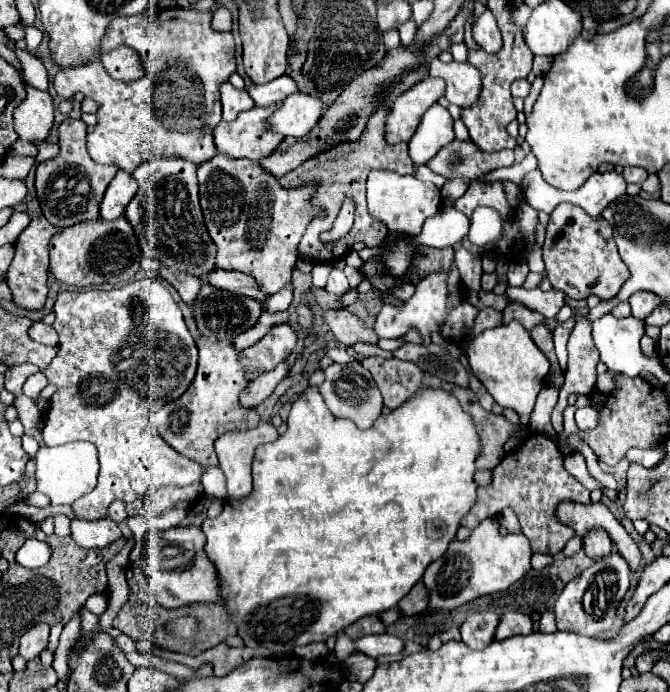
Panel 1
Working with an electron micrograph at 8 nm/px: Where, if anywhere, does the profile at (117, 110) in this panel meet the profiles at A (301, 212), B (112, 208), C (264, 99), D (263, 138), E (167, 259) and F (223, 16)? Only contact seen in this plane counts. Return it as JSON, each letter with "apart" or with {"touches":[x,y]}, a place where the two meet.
{"A":{"touches":[207,160]},"B":{"touches":[124,171]},"C":"apart","D":{"touches":[213,138]},"E":{"touches":[165,154]},"F":{"touches":[213,26]}}

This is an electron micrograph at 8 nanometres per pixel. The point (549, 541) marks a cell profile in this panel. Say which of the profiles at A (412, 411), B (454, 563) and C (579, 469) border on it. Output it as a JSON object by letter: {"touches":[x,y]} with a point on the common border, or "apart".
{"A":{"touches":[471,508]},"B":{"touches":[528,540]},"C":{"touches":[574,476]}}

